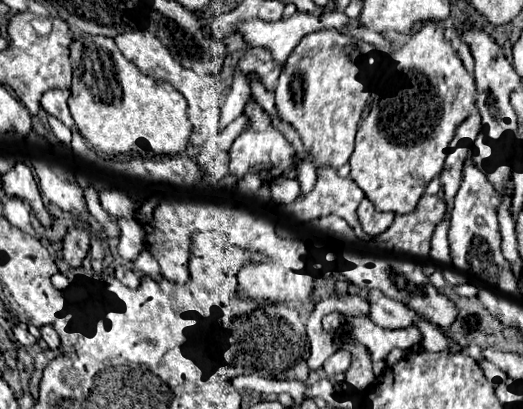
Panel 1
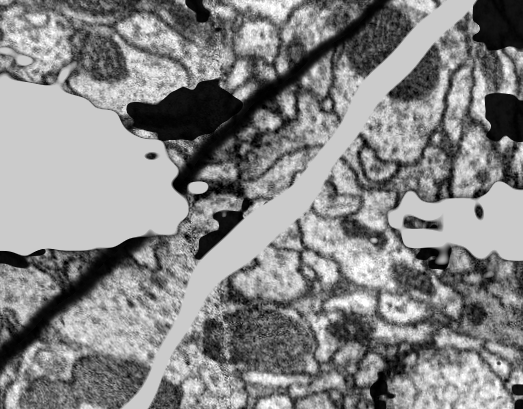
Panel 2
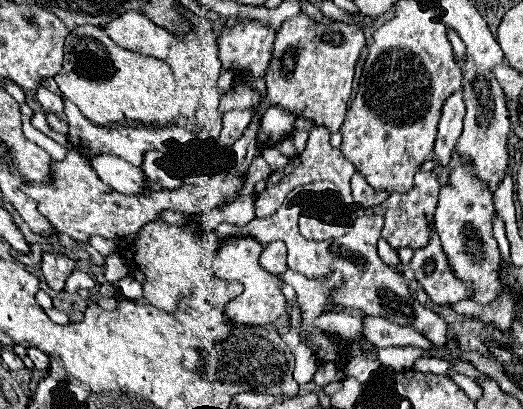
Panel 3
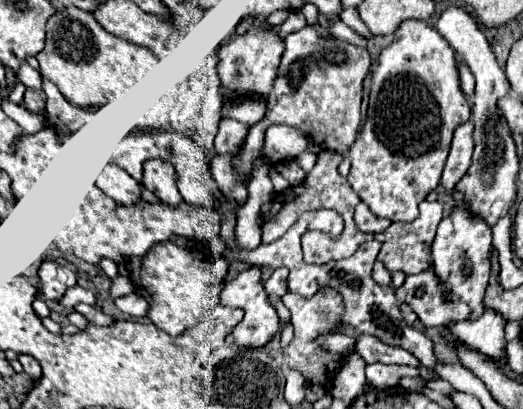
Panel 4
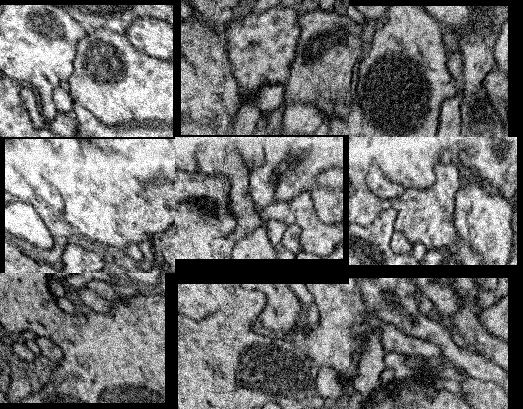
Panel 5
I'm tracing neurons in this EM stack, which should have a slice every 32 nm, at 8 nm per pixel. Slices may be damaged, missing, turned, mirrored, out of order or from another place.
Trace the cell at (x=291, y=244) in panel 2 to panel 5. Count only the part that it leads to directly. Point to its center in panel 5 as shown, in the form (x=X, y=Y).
(x=290, y=240)

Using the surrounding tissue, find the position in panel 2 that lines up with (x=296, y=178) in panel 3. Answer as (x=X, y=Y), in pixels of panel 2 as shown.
(x=289, y=143)

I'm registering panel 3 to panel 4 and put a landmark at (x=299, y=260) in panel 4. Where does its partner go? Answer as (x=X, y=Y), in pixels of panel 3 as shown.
(x=297, y=234)

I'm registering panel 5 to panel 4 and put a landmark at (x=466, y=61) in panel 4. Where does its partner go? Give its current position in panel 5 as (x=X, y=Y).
(x=455, y=42)

